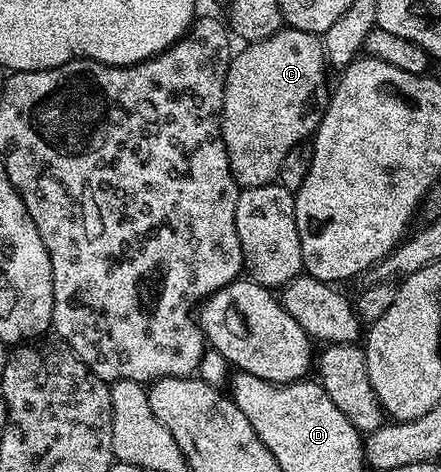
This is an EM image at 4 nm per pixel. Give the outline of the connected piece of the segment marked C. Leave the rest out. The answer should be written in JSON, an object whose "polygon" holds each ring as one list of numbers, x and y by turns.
{"polygon":[[290,28,281,29,265,40,246,43,242,48,244,50,241,51,240,54,238,51,238,53,232,57,231,63,229,64,229,72,225,76,225,96,223,97,223,117,221,119,223,143,227,149,227,155,229,156,229,168,233,172,233,176,240,187,270,186,279,177,281,160,285,160,285,152,289,152,289,148,293,148,293,144,297,144,298,142,306,143,308,139,314,135,315,130,321,124,323,113,327,111,329,101,329,82,327,86,329,67,327,65,327,57,323,51,323,39,320,35,301,32,300,30]]}

